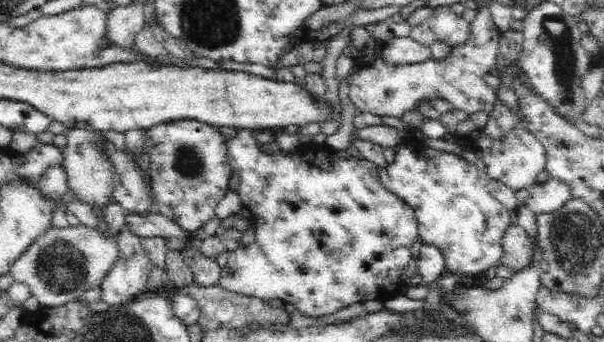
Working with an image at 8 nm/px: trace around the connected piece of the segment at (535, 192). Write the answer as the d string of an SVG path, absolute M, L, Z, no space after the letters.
M549 178L545 183L534 184L529 188L529 199L525 205L535 215L557 212L574 196L572 189L561 178Z

